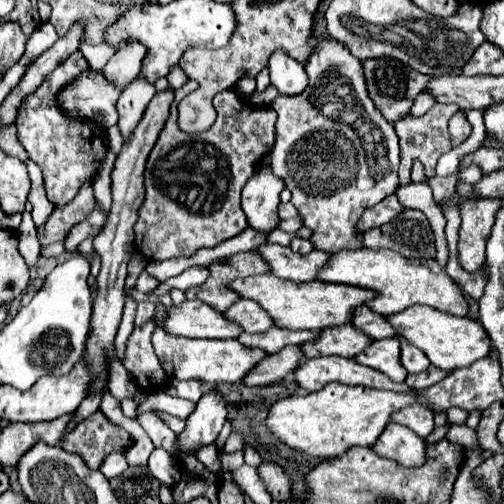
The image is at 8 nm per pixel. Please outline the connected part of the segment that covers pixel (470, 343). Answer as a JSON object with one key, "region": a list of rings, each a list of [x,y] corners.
{"region":[[[412,305],[404,309],[404,313],[388,315],[388,321],[392,321],[392,327],[404,341],[422,349],[430,363],[444,371],[470,367],[474,361],[492,355],[492,343],[488,341],[484,327],[470,317],[454,317],[426,305]]]}

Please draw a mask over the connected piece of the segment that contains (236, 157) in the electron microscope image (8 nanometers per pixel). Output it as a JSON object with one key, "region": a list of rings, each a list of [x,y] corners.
{"region":[[[188,81],[184,87],[176,89],[176,97],[170,109],[170,119],[164,125],[148,161],[144,173],[146,199],[138,209],[138,221],[134,225],[134,247],[147,260],[170,259],[180,255],[194,255],[202,247],[216,247],[218,243],[242,233],[248,227],[248,219],[240,209],[240,191],[254,169],[258,169],[262,157],[270,153],[276,137],[276,111],[272,107],[254,107],[242,101],[232,89],[220,91],[214,97],[214,109],[218,113],[216,123],[198,135],[188,135],[178,129],[178,101],[198,87],[196,81]]]}

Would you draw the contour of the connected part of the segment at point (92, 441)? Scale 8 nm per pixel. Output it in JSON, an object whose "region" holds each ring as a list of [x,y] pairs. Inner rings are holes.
{"region":[[[96,411],[76,425],[64,439],[62,449],[80,455],[90,469],[98,469],[108,453],[128,449],[128,437],[126,430],[110,423],[102,411]]]}

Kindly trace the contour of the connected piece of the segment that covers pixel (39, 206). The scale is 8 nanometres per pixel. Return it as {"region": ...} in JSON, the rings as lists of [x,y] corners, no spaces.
{"region":[[[28,159],[26,161],[30,179],[32,179],[32,193],[28,195],[28,201],[32,204],[31,216],[36,226],[44,224],[53,211],[53,205],[48,201],[44,185],[42,185],[42,171],[40,167]]]}

